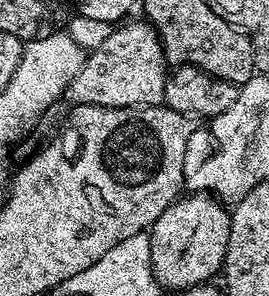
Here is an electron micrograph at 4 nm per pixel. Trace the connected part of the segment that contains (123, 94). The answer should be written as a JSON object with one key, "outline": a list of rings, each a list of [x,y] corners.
{"outline":[[[125,21],[84,59],[84,66],[68,86],[67,101],[76,106],[159,106],[169,71],[160,34],[151,22]]]}

